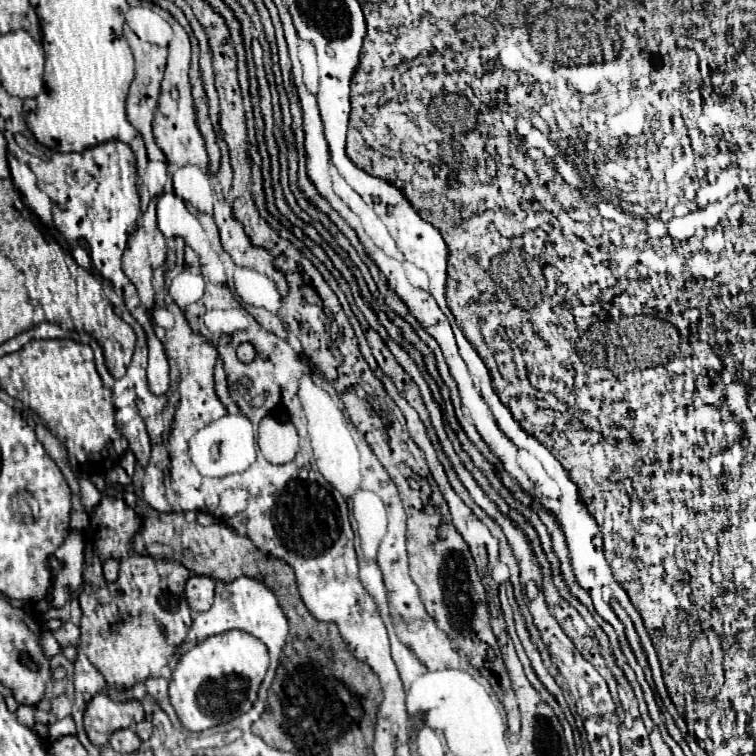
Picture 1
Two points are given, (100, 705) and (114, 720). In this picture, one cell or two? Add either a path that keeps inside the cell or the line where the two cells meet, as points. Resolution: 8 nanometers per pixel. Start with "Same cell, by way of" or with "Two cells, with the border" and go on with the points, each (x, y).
Same cell, by way of (105, 715)

